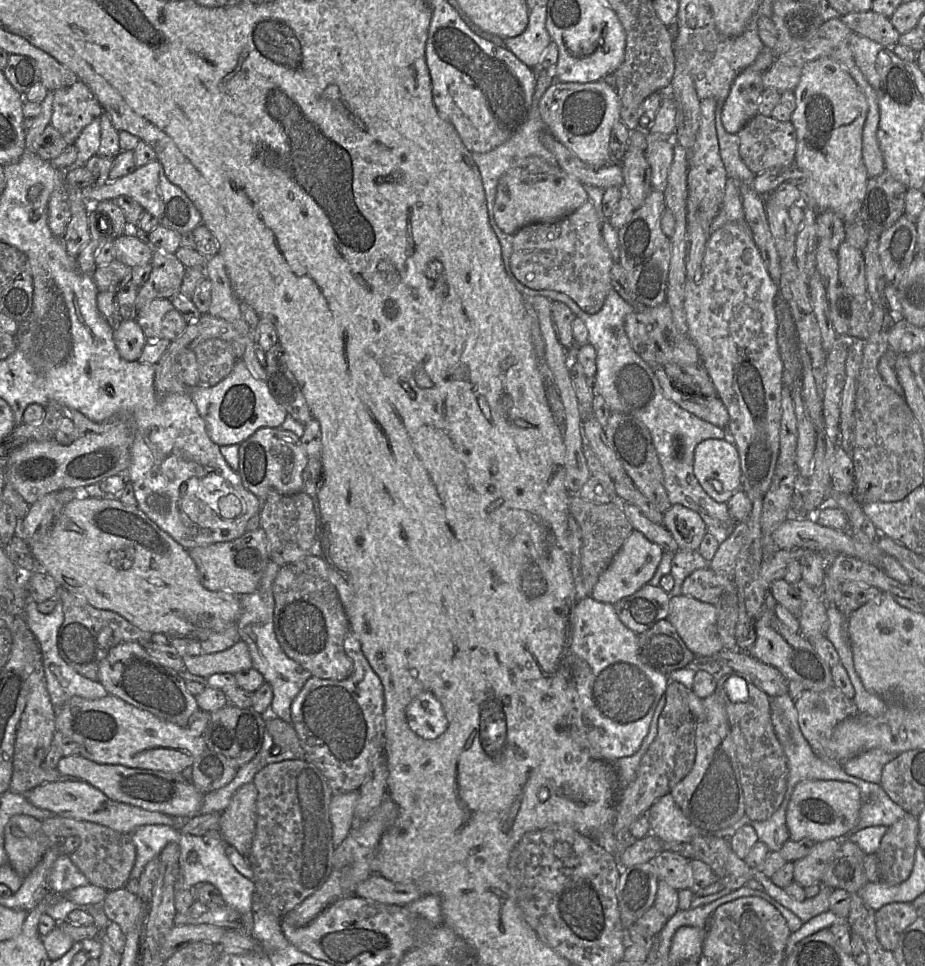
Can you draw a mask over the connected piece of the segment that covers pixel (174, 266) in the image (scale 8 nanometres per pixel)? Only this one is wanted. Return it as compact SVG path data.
M153 250L152 271L148 280L139 287L135 307L138 310L154 299L167 299L179 294L186 267L175 254Z

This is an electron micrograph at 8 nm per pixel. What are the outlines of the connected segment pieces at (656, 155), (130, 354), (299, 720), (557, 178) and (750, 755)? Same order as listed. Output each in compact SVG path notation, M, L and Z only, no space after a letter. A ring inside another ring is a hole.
M647 132L646 158L651 169L652 189L663 193L673 162L673 142L671 139Z
M135 319L122 320L114 329L113 337L120 356L127 361L138 360L147 342Z
M350 629L343 648L353 663L351 675L344 680L311 676L290 708L291 723L304 750L305 760L322 772L333 793L359 790L376 761L385 756L383 685Z
M529 156L500 178L493 217L503 232L515 234L528 224L552 223L580 208L587 198L583 184L558 165L537 156Z
M735 671L717 681L714 694L725 707L735 744L745 815L751 821L765 821L780 807L789 775L787 758L772 723L771 698L744 675Z

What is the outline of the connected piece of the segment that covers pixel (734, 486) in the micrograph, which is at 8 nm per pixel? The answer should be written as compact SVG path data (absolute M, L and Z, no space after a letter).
M720 439L699 443L693 470L705 492L716 502L727 503L741 488L741 462L735 444Z

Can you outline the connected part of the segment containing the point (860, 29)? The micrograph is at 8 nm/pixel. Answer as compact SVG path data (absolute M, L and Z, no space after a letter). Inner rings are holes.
M871 11L851 13L840 17L855 34L891 49L899 42L900 34L889 18Z

